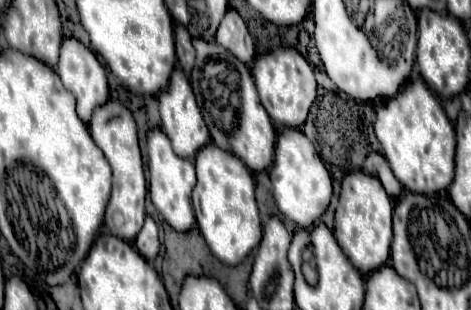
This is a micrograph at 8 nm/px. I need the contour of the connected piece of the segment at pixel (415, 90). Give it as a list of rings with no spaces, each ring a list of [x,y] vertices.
[[[409,81],[403,85],[403,89],[399,91],[399,95],[379,101],[375,107],[377,115],[375,115],[375,135],[377,141],[381,143],[381,153],[385,155],[385,159],[389,161],[395,177],[409,189],[415,193],[435,193],[445,189],[451,181],[453,181],[453,157],[455,157],[455,129],[453,123],[449,121],[449,117],[443,111],[443,105],[439,101],[437,95],[433,95],[433,91],[429,91],[429,87],[425,87],[423,81]]]

